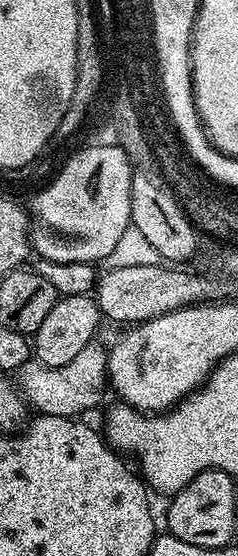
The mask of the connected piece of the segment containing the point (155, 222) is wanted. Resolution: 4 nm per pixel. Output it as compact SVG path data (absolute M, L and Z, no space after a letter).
M135 171L132 178L132 214L131 225L144 234L145 239L157 251L161 259L166 262L186 262L194 256L198 248L199 233L196 231L186 212L178 202L173 188L157 171Z

